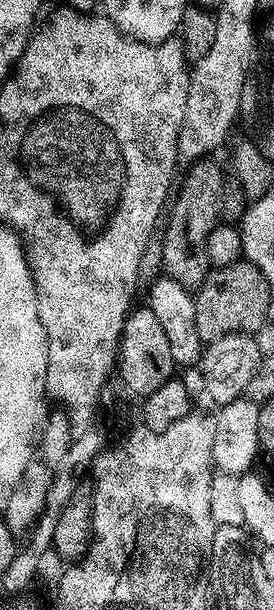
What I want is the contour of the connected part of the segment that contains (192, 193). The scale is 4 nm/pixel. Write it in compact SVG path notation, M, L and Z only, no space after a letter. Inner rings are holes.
M205 156L195 159L189 165L192 167L188 170L188 179L185 180L180 195L179 190L175 195L163 227L164 247L160 250L160 258L164 261L163 273L189 288L198 288L208 278L208 241L214 228L222 222L220 213L224 210L224 172L214 159L215 157Z

